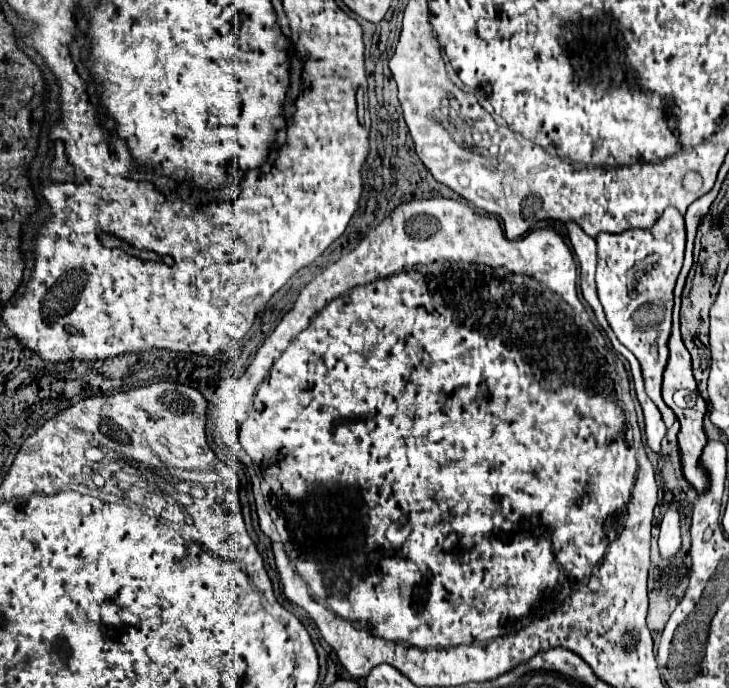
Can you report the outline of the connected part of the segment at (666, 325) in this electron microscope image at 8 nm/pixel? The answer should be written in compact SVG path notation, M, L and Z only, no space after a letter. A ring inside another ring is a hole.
M667 207L651 229L627 229L623 233L597 235L597 291L607 321L617 339L639 359L645 391L659 407L663 423L673 425L675 413L661 397L661 375L667 363L667 339L671 333L673 287L683 263L685 223L675 207ZM655 255L655 259L649 259ZM635 277L635 293L629 293L629 281Z

